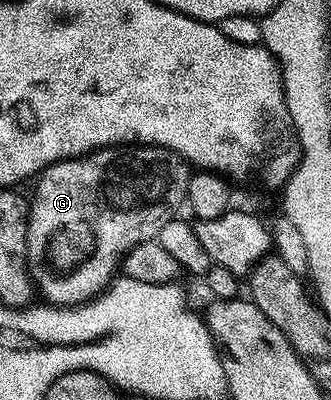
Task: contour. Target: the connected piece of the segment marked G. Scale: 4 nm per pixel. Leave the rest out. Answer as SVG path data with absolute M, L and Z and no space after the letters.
M130 144L99 148L88 156L74 156L72 160L57 160L36 179L37 194L29 206L27 248L29 268L36 287L53 306L72 306L92 300L104 292L119 268L119 257L136 244L156 240L159 230L167 226L186 203L190 165L170 148L155 144Z

